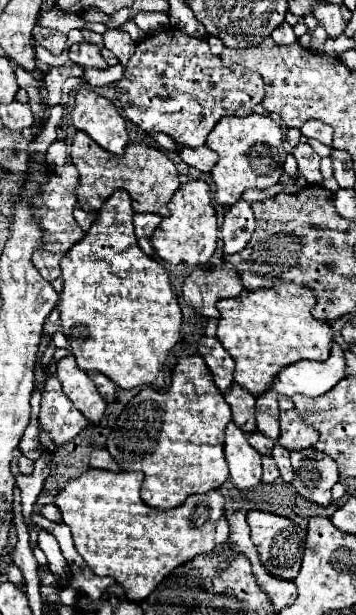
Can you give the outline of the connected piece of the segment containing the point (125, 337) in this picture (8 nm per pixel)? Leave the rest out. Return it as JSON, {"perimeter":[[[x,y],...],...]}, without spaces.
{"perimeter":[[[115,191],[101,207],[97,221],[85,237],[69,249],[61,261],[63,291],[59,299],[59,313],[63,333],[69,349],[83,371],[105,373],[121,389],[139,385],[163,387],[163,363],[171,347],[179,341],[181,309],[171,291],[167,271],[159,261],[145,255],[133,231],[133,207],[127,191]]]}

